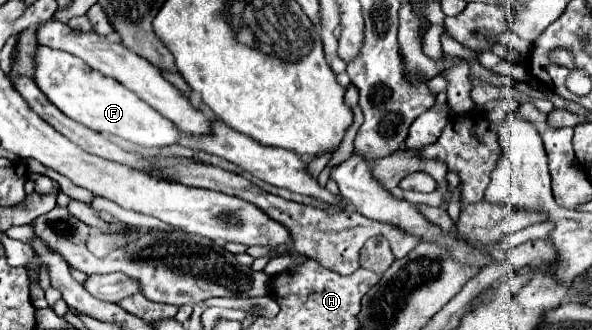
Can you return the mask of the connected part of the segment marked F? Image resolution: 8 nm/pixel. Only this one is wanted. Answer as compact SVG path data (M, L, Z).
M40 46L36 54L36 84L46 94L46 98L68 118L100 134L120 136L142 148L164 148L180 140L178 128L168 118L164 118L152 106L144 104L118 80L88 68L80 58L68 52Z

